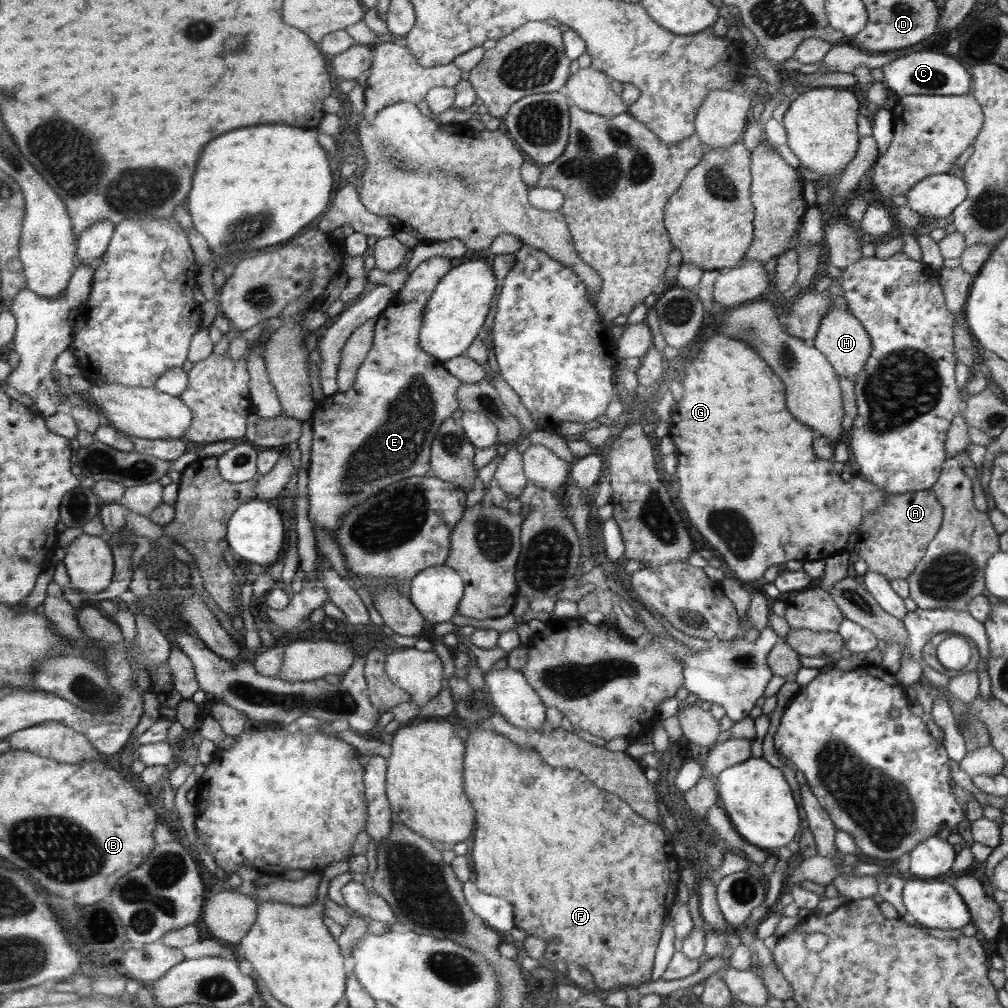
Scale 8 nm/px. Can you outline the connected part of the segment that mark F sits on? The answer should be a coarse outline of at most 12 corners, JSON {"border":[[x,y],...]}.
{"border":[[475,727],[477,888],[600,989],[651,980],[680,859]]}

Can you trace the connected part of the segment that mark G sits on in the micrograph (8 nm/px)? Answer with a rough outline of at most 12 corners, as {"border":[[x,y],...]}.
{"border":[[726,336],[686,370],[678,498],[750,590],[888,492],[816,458]]}

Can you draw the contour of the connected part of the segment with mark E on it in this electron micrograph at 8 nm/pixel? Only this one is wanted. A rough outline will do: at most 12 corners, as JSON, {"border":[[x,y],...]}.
{"border":[[436,256],[376,318],[346,393],[318,402],[308,517],[410,477],[462,381],[419,346],[456,264]]}

